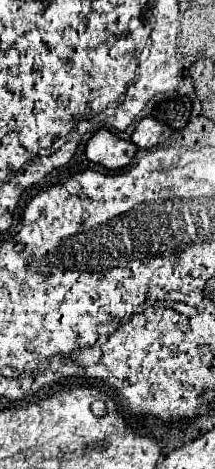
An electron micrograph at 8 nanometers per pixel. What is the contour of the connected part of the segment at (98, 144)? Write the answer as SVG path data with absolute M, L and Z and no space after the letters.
M97 130L85 148L85 154L91 162L97 162L109 170L119 170L131 164L135 152L137 146L133 146L133 142L121 140L109 130Z

